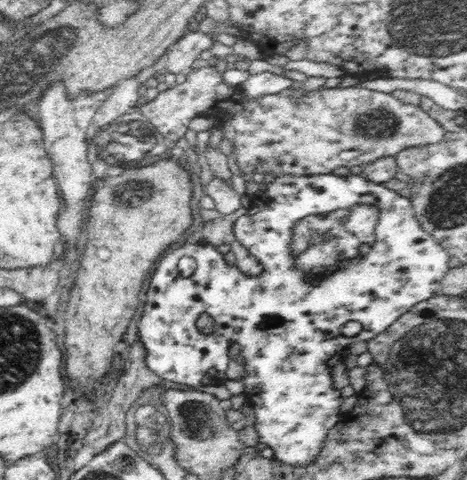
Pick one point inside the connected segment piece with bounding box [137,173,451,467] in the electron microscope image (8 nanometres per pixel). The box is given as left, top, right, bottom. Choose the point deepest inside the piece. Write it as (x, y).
(288, 330)

